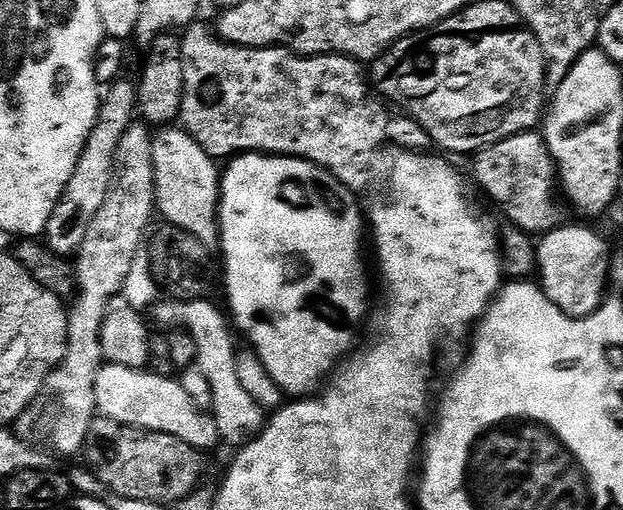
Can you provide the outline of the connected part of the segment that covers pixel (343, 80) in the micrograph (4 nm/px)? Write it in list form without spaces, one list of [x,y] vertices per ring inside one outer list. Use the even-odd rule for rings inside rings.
[[[190,23],[180,37],[181,51],[183,52],[184,92],[179,122],[184,127],[184,130],[194,138],[196,144],[199,144],[200,148],[203,148],[203,151],[212,156],[213,159],[222,160],[221,158],[225,158],[224,160],[229,160],[238,154],[250,152],[276,154],[286,158],[302,158],[328,170],[329,174],[335,176],[335,180],[339,180],[348,190],[360,192],[360,190],[365,190],[369,186],[369,165],[372,164],[373,157],[377,154],[377,149],[384,142],[394,142],[398,146],[396,149],[401,152],[425,152],[430,149],[431,139],[425,129],[414,118],[410,118],[408,114],[394,112],[390,103],[374,93],[371,89],[370,79],[367,77],[366,67],[358,62],[356,58],[346,54],[310,54],[302,56],[285,49],[283,46],[235,46],[217,38],[210,27],[208,30],[205,25],[199,23]]]

